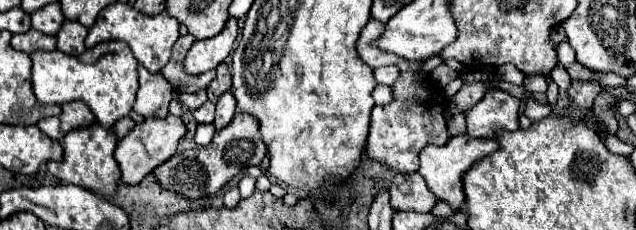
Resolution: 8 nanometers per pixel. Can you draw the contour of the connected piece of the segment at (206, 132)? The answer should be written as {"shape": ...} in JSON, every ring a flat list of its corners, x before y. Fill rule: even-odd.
{"shape":[[200,124,200,126,198,126,198,132,196,132,196,144,200,144,200,146,210,144,214,132,216,132,214,124]]}

